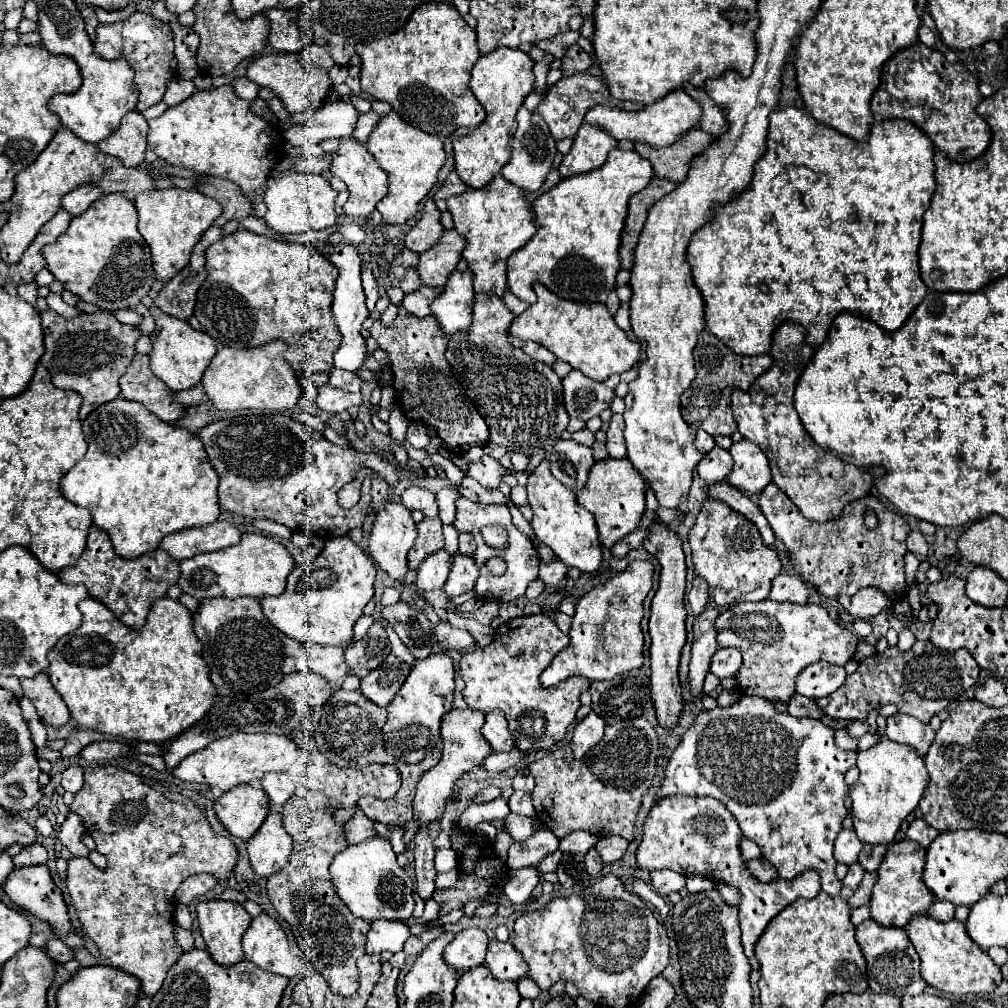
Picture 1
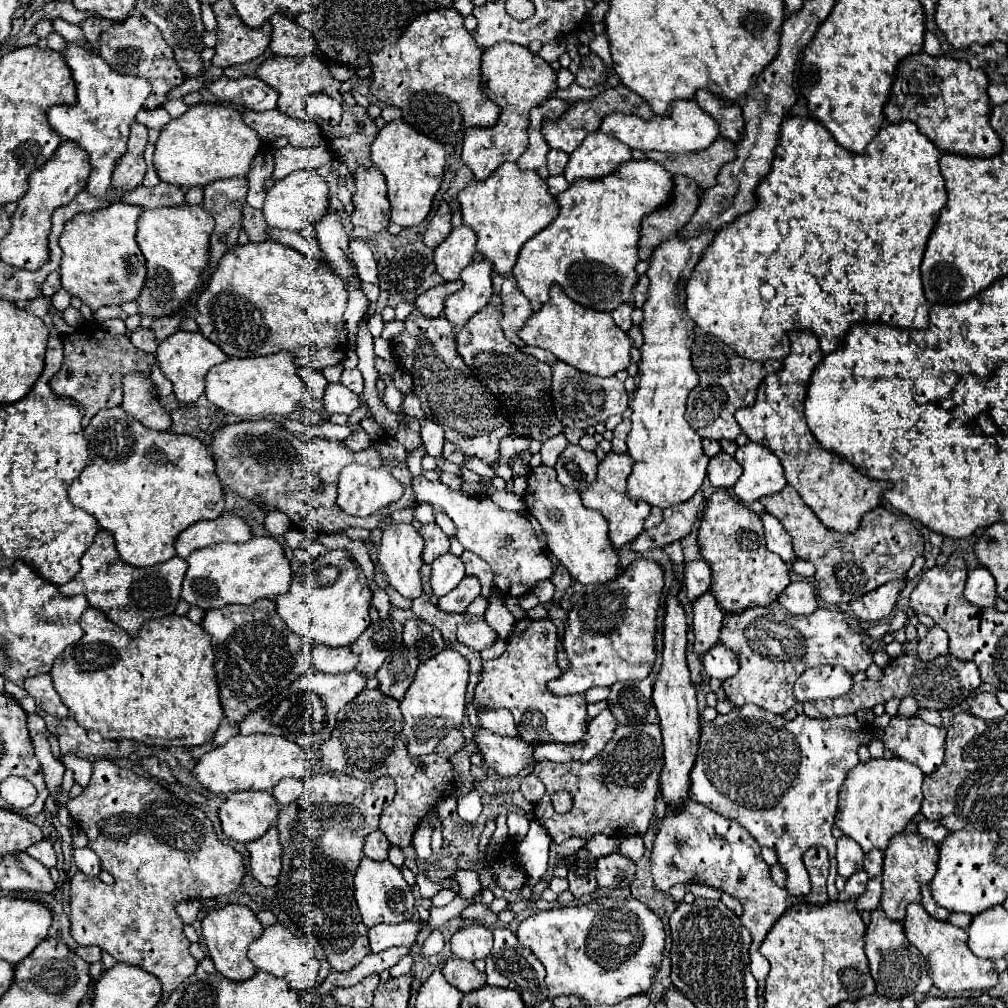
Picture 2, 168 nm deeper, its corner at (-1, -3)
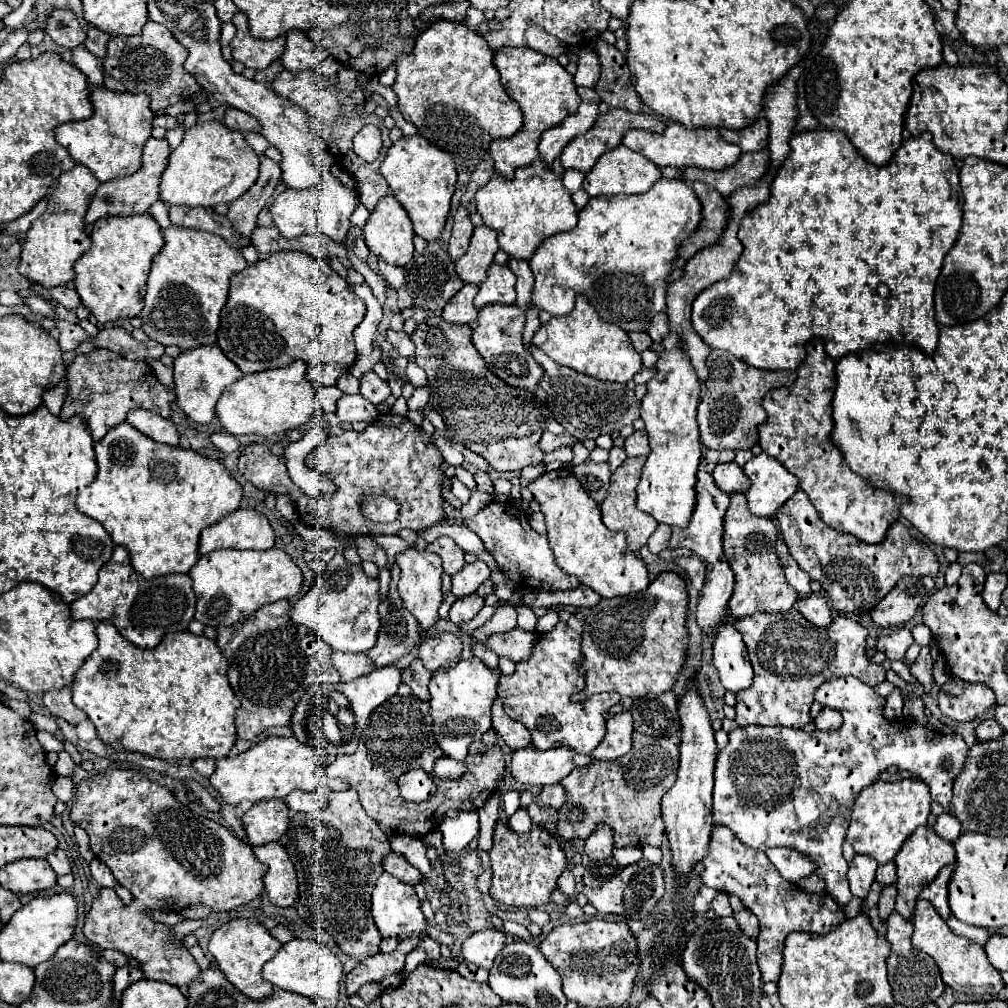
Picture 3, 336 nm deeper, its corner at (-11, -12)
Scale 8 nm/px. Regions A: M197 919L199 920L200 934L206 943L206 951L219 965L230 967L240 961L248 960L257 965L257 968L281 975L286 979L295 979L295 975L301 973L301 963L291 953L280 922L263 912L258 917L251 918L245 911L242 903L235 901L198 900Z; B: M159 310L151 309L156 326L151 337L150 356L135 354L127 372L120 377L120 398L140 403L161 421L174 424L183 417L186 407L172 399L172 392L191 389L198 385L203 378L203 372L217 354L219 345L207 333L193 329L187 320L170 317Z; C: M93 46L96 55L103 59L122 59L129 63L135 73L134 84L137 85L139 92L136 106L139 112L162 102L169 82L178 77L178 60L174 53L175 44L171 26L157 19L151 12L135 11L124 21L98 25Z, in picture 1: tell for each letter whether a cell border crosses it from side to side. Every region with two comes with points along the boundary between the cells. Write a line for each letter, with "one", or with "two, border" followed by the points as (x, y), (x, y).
A: two, border (253, 918), (241, 938), (241, 948), (246, 959)
B: two, border (150, 356), (150, 369), (172, 391)
C: one

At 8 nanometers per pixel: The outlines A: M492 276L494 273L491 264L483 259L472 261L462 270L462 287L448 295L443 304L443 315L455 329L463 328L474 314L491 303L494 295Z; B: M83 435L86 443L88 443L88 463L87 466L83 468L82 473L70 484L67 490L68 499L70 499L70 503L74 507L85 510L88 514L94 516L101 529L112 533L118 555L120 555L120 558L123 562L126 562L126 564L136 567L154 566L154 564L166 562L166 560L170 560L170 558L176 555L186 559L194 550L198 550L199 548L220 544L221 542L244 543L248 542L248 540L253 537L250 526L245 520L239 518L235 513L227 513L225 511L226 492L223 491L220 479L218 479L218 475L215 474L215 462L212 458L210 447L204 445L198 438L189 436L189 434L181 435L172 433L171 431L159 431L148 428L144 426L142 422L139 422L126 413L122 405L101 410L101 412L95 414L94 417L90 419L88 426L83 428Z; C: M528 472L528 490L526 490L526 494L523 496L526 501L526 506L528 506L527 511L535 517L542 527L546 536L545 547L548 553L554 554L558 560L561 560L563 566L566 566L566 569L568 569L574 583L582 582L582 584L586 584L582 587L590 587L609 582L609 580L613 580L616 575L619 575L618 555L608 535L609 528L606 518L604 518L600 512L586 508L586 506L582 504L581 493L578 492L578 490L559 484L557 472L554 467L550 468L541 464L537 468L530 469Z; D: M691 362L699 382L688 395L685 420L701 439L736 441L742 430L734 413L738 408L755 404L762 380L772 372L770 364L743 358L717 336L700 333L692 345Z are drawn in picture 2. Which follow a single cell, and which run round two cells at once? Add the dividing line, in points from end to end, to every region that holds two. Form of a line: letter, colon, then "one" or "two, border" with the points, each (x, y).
A: one
B: two, border (225, 512), (215, 519), (202, 519), (195, 521), (187, 527), (173, 543), (176, 554)
C: one
D: one

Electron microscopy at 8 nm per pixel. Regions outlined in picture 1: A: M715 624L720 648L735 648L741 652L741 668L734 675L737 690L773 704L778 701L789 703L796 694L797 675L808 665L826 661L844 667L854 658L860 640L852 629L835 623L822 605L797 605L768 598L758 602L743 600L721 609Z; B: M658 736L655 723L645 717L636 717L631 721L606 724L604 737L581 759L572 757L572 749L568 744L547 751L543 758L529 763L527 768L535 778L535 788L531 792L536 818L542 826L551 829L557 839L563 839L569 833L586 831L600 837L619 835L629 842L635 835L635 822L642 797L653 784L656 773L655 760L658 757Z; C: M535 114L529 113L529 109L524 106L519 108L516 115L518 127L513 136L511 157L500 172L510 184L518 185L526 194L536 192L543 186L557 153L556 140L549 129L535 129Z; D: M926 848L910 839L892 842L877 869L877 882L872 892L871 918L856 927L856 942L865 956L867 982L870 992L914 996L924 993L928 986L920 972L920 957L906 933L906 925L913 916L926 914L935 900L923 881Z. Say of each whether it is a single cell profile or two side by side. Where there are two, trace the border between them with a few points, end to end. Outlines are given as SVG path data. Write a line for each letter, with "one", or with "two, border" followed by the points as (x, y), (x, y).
A: one
B: one
C: one
D: two, border (871, 918), (885, 926), (905, 928)

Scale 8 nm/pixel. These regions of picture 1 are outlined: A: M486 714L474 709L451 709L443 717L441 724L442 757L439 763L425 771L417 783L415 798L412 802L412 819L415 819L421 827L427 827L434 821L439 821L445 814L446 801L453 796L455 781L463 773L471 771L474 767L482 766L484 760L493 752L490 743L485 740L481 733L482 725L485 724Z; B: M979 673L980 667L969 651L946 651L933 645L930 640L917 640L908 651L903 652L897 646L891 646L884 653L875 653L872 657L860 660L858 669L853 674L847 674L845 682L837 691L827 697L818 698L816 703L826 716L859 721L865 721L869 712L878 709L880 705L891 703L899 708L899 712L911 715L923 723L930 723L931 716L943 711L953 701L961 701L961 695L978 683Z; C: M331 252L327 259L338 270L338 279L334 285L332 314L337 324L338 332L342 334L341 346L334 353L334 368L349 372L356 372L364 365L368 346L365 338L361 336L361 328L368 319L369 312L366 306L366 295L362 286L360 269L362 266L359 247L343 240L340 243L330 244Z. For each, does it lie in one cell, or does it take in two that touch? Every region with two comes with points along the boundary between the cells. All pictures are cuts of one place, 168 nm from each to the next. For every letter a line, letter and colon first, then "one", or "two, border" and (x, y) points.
A: one
B: one
C: one

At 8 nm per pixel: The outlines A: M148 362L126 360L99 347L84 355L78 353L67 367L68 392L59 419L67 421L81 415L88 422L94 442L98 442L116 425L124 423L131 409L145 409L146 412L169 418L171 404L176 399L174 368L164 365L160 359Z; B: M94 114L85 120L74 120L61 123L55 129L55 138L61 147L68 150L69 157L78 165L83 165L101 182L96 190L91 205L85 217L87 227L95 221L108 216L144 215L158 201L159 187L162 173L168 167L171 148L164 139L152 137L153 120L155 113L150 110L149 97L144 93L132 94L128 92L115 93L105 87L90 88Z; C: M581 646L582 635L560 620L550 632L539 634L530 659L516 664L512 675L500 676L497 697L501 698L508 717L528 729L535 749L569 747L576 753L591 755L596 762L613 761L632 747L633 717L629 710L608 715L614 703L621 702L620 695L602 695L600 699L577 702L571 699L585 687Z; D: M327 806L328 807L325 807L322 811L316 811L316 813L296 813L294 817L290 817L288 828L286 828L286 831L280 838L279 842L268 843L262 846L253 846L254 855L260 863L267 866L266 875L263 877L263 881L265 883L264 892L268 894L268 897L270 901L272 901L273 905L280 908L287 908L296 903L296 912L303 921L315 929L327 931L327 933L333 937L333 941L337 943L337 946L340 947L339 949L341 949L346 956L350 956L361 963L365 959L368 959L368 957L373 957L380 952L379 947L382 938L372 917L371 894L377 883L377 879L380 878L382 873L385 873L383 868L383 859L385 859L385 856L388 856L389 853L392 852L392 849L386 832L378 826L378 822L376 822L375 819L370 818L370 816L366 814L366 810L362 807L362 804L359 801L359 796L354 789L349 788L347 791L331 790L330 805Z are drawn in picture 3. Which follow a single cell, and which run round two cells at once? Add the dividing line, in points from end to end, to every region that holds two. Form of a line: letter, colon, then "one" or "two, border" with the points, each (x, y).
A: two, border (148, 364), (154, 375), (168, 388), (174, 390)
B: two, border (151, 136), (144, 143), (140, 165), (137, 170), (131, 174), (115, 177), (101, 183)
C: two, border (608, 715), (604, 722), (603, 737), (591, 754)
D: two, border (280, 842), (289, 856), (296, 874), (298, 884), (296, 902)

